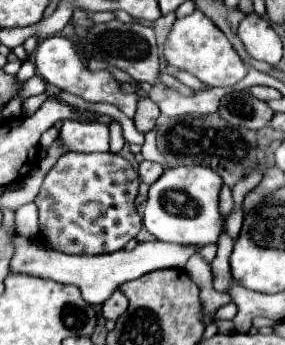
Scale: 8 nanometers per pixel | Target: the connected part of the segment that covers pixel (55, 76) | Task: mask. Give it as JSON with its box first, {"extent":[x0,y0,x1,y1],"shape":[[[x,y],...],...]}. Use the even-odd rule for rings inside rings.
{"extent":[34,36,140,118],"shape":[[[52,36],[52,38],[42,40],[40,46],[38,46],[38,50],[36,50],[34,62],[36,62],[38,74],[46,82],[50,82],[52,86],[56,86],[58,90],[74,94],[74,96],[80,96],[86,102],[110,102],[110,104],[118,106],[128,118],[134,118],[136,104],[138,104],[140,96],[136,92],[124,92],[120,88],[120,82],[108,70],[96,70],[96,72],[92,72],[84,64],[84,60],[78,54],[78,48],[76,48],[76,44],[72,40],[62,38],[62,36]]]}

